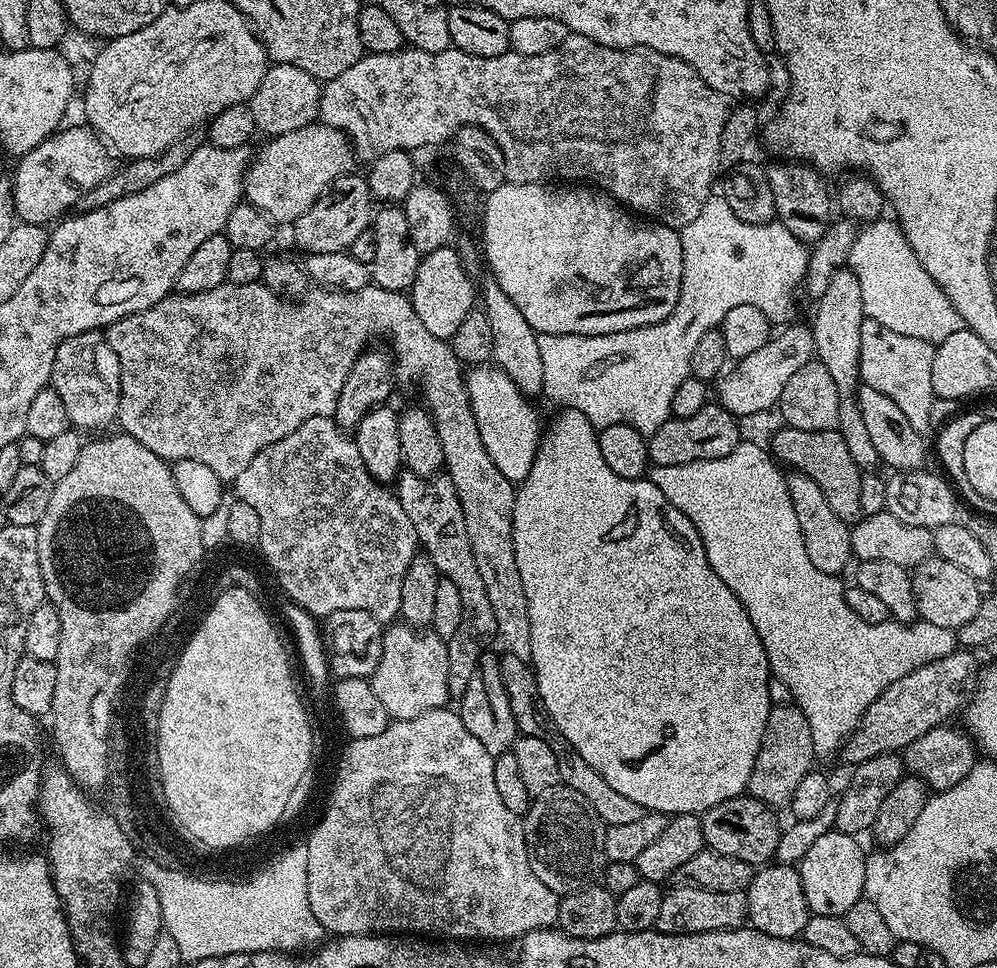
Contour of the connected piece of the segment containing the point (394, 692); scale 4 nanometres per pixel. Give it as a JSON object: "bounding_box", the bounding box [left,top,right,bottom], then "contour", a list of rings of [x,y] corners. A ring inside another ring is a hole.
{"bounding_box":[370,622,450,720],"contour":[[[392,622],[383,629],[382,658],[372,671],[370,683],[374,695],[382,706],[386,706],[386,714],[392,720],[418,718],[418,714],[426,714],[435,708],[443,708],[449,703],[450,695],[447,686],[447,650],[445,641],[431,630],[417,630],[411,624]]]}

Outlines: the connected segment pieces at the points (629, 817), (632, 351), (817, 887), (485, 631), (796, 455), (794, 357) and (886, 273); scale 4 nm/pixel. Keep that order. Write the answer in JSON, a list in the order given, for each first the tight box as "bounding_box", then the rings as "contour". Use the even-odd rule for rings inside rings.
[{"bounding_box":[500,651,645,826],"contour":[[[505,651],[500,656],[500,669],[502,670],[502,684],[506,686],[506,694],[510,698],[510,710],[514,713],[517,733],[521,736],[543,736],[546,746],[554,750],[554,758],[558,758],[561,785],[582,794],[582,798],[586,798],[586,802],[594,806],[594,814],[602,818],[605,826],[629,824],[629,822],[635,822],[637,818],[642,818],[645,808],[638,802],[634,802],[634,798],[626,798],[626,794],[614,790],[614,786],[610,786],[610,782],[606,782],[606,778],[602,778],[602,774],[598,774],[598,770],[594,770],[594,766],[590,766],[590,762],[586,762],[582,754],[578,754],[569,746],[561,732],[546,731],[550,728],[552,719],[546,710],[546,702],[542,702],[542,694],[538,690],[536,674],[532,670],[531,663],[522,658],[514,658],[514,654]]]},{"bounding_box":[537,194,809,438],"contour":[[[713,194],[702,206],[698,218],[684,228],[679,229],[684,255],[682,270],[682,290],[674,310],[665,320],[650,326],[631,328],[625,332],[602,334],[601,336],[562,336],[559,339],[537,335],[538,354],[542,354],[542,378],[544,379],[543,395],[549,396],[554,403],[575,410],[599,430],[615,424],[629,424],[638,429],[646,438],[655,434],[658,426],[662,426],[672,416],[674,393],[678,386],[692,370],[694,346],[702,338],[702,334],[719,329],[720,323],[734,310],[734,306],[753,304],[767,314],[773,325],[784,326],[793,319],[792,311],[796,308],[796,288],[803,285],[804,275],[808,269],[809,249],[786,230],[779,222],[770,224],[751,224],[742,222],[734,210],[725,202],[723,195]],[[552,364],[564,368],[569,364],[572,368],[580,368],[576,376],[576,396],[572,396],[572,384],[564,380],[559,384],[552,380]]]},{"bounding_box":[798,830,866,916],"contour":[[[835,830],[822,835],[818,842],[814,842],[810,850],[798,863],[798,871],[802,878],[802,890],[806,894],[808,910],[814,916],[843,916],[854,902],[864,896],[864,875],[866,874],[866,852],[860,849],[855,835]]]},{"bounding_box":[394,470,496,698],"contour":[[[407,470],[401,471],[394,481],[394,491],[397,498],[400,499],[402,510],[406,510],[410,522],[414,522],[419,547],[434,562],[441,577],[454,582],[458,595],[462,597],[462,623],[458,625],[458,630],[454,630],[456,636],[456,698],[459,698],[466,694],[466,686],[470,686],[470,678],[474,678],[474,674],[478,670],[478,662],[489,651],[488,643],[496,636],[494,610],[490,606],[490,598],[486,594],[486,582],[482,582],[482,574],[478,574],[478,562],[474,562],[474,550],[470,546],[470,534],[466,534],[466,518],[462,514],[462,502],[458,498],[454,482],[444,474],[437,474],[429,478]]]},{"bounding_box":[770,426,862,521],"contour":[[[787,426],[772,436],[770,451],[781,465],[791,466],[797,472],[804,472],[818,482],[826,502],[834,509],[838,518],[855,521],[862,513],[862,469],[856,465],[847,450],[843,436],[837,430],[798,430]]]},{"bounding_box":[718,323,816,418],"contour":[[[796,323],[781,327],[769,338],[766,346],[754,350],[754,354],[746,354],[746,358],[735,361],[732,367],[736,368],[729,367],[723,373],[719,381],[721,384],[718,402],[729,414],[745,418],[744,416],[756,416],[759,412],[768,412],[771,408],[773,411],[780,403],[786,382],[790,382],[790,377],[816,356],[813,329],[807,323]]]},{"bounding_box":[847,218,930,338],"contour":[[[881,218],[857,231],[847,262],[862,288],[865,317],[886,326],[886,330],[894,330],[894,334],[906,334],[906,338],[916,338],[916,292],[912,292],[912,288],[928,292],[924,280],[930,279],[922,262],[916,264],[918,260],[912,260],[913,254],[899,223],[892,218]],[[916,280],[920,280],[920,284],[916,284]]]}]

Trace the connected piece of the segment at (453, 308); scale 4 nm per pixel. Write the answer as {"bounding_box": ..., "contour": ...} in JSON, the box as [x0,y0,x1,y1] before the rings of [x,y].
{"bounding_box":[410,247,474,341],"contour":[[[455,247],[439,248],[421,259],[418,274],[414,274],[410,299],[414,314],[422,318],[422,326],[426,326],[426,330],[430,330],[434,338],[451,341],[454,330],[458,330],[466,314],[474,311],[472,284],[473,277],[464,269],[464,263],[460,261],[459,251]]]}

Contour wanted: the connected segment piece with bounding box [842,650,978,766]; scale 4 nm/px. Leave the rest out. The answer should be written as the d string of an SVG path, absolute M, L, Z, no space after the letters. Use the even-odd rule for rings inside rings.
M957 650L946 658L938 658L929 664L923 664L918 670L898 678L864 711L864 716L844 742L842 757L848 766L878 758L887 752L903 753L910 742L922 738L930 730L947 725L952 715L965 707L970 689L978 676L978 667L971 651Z

